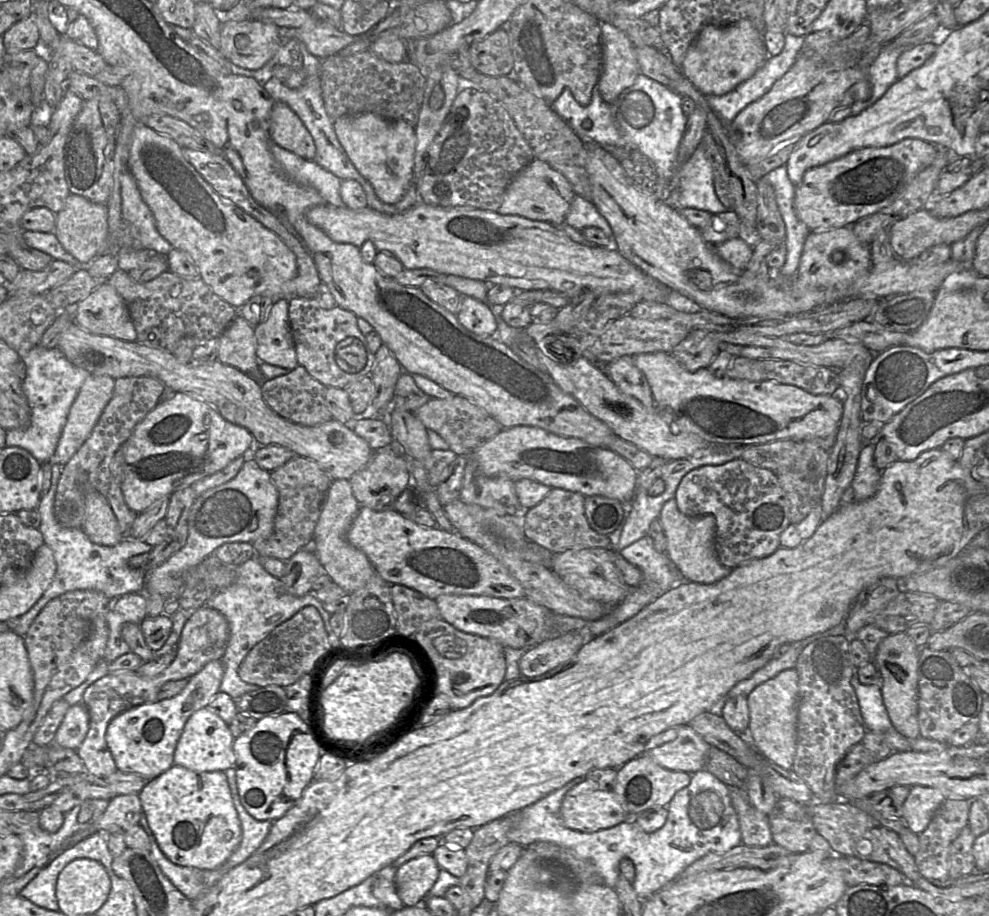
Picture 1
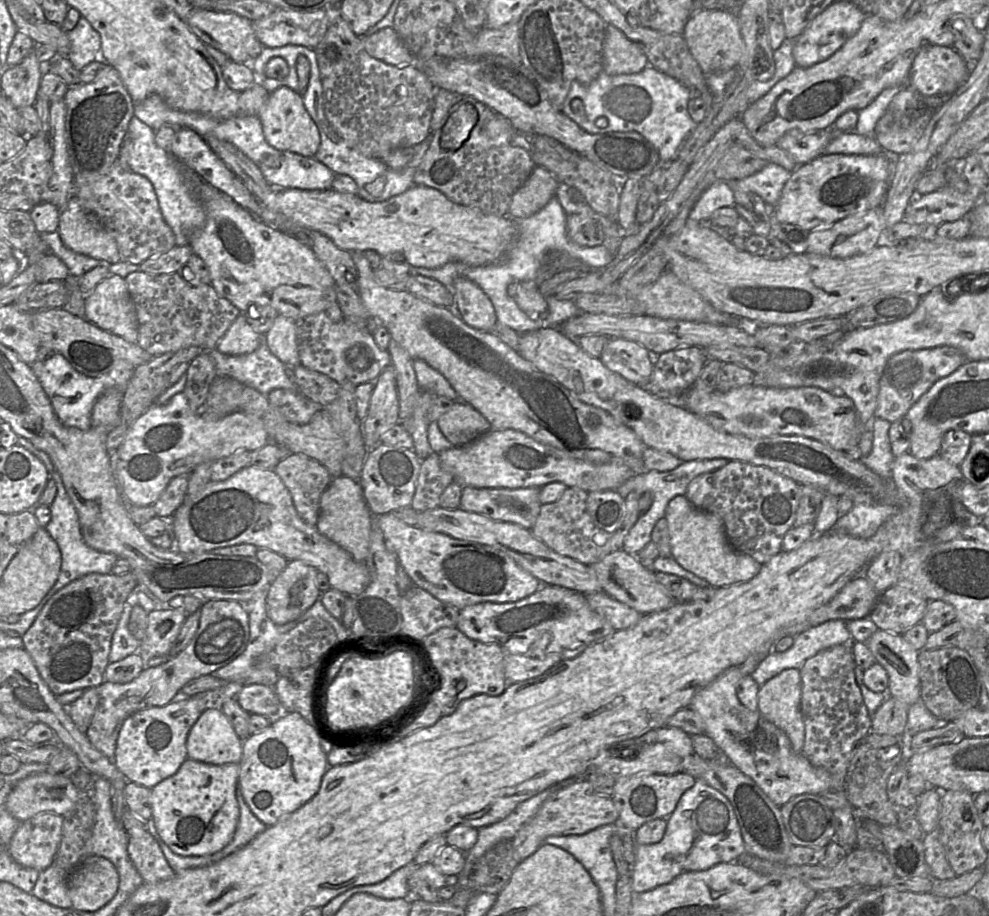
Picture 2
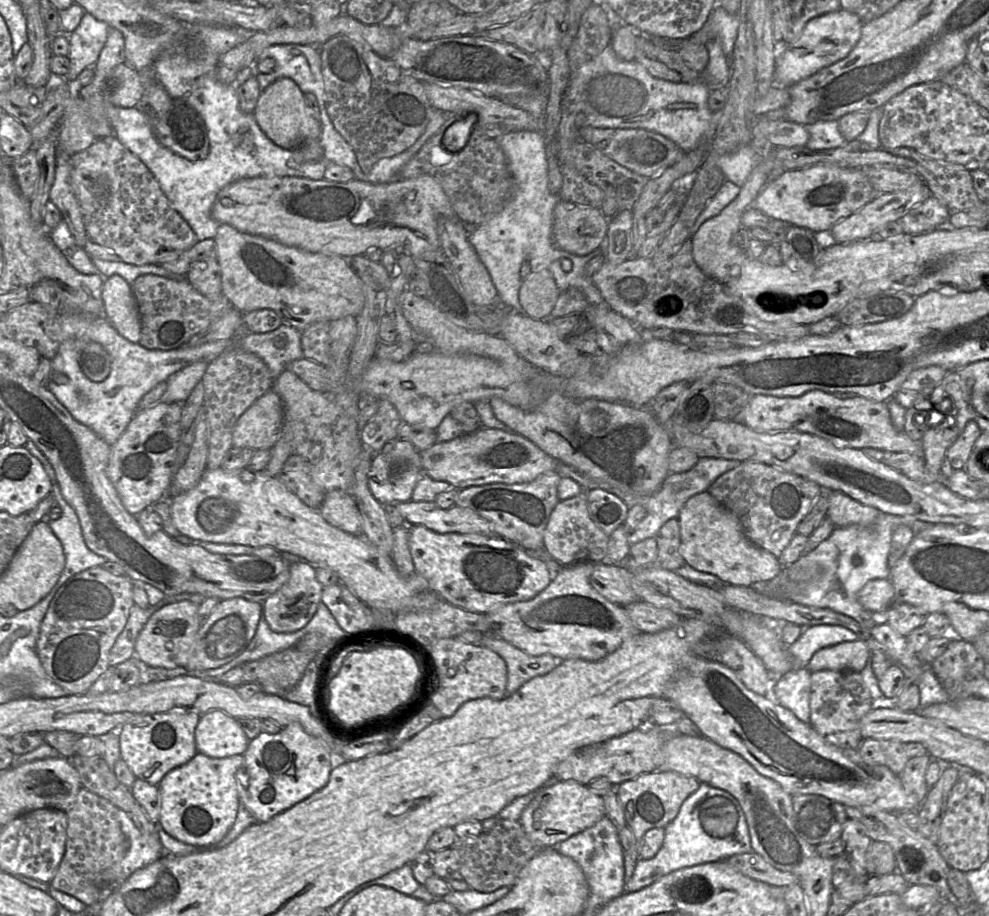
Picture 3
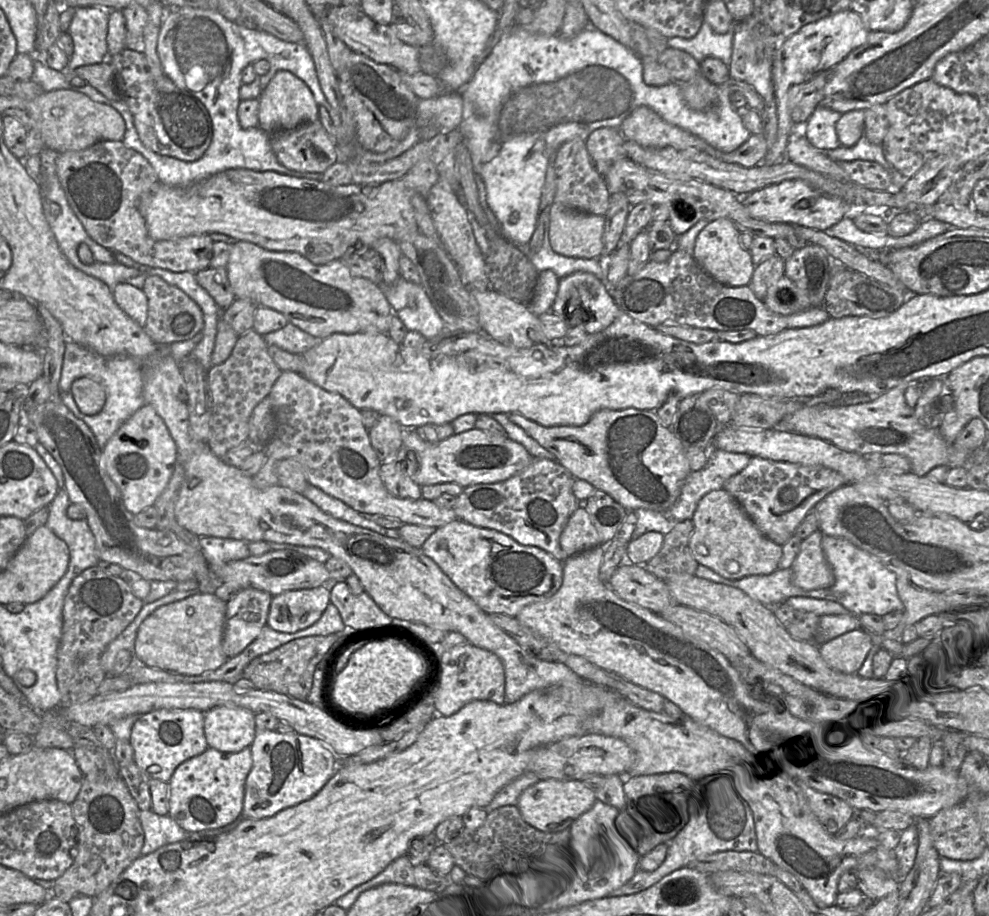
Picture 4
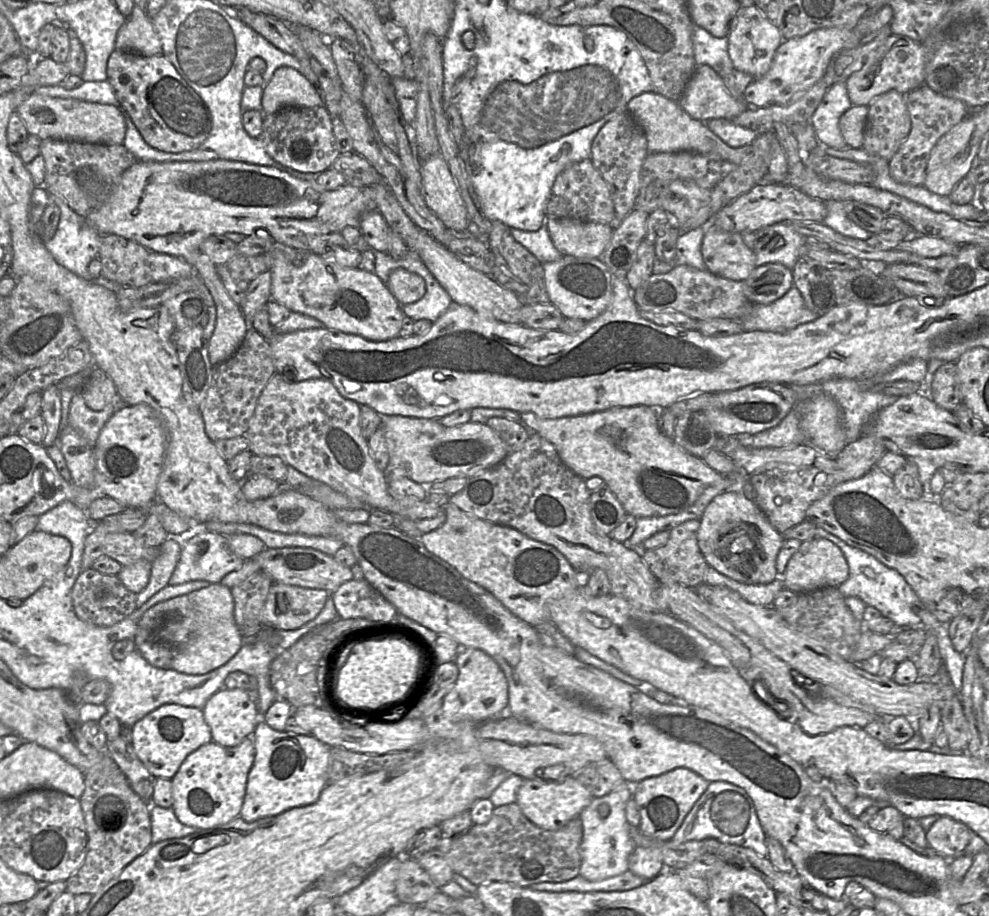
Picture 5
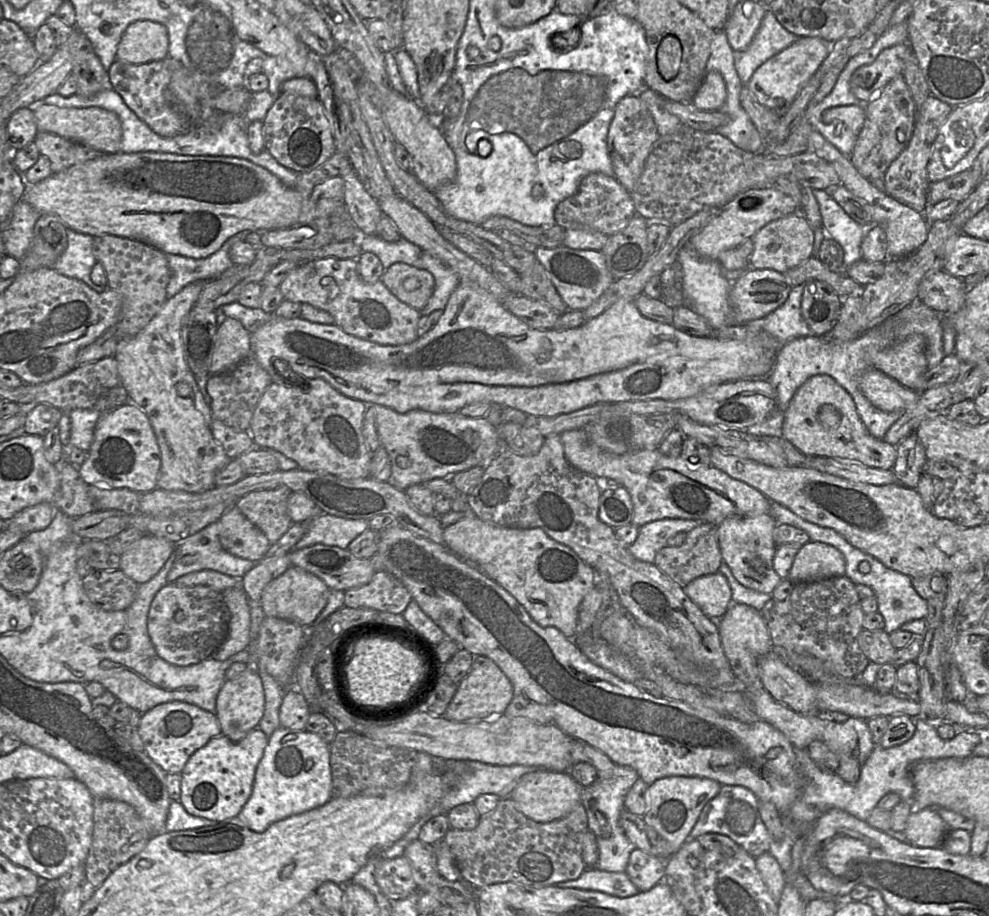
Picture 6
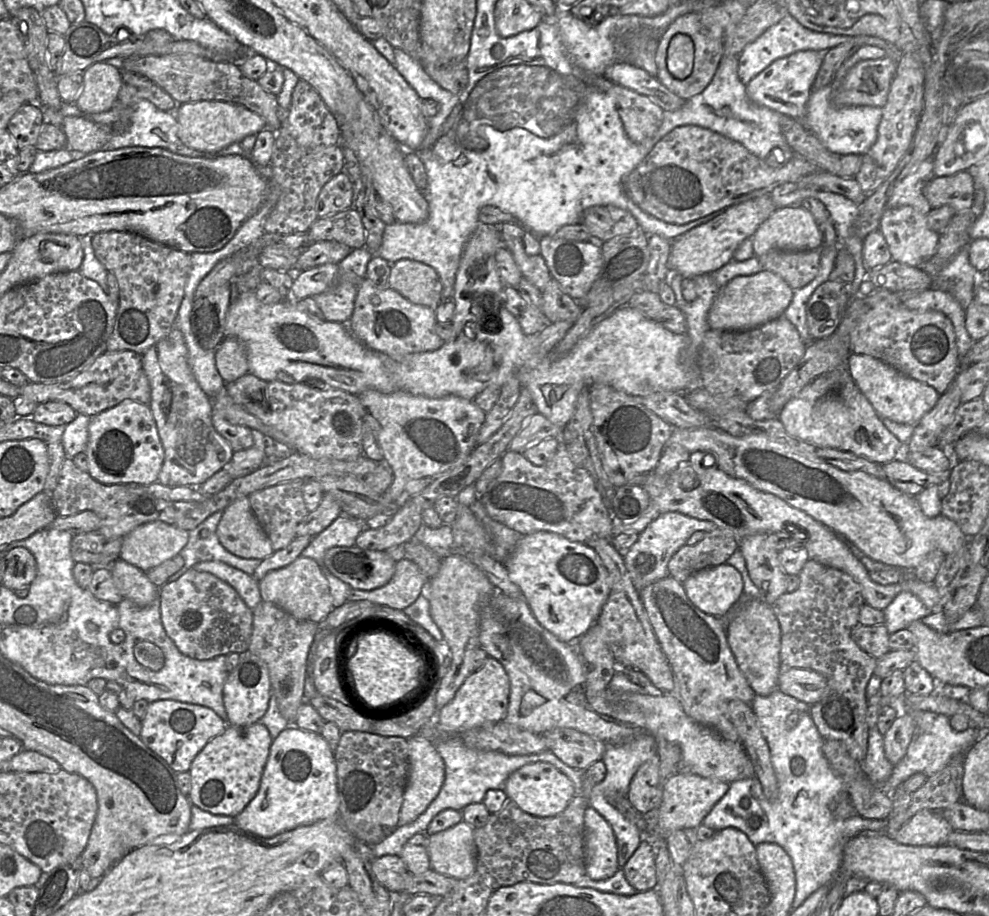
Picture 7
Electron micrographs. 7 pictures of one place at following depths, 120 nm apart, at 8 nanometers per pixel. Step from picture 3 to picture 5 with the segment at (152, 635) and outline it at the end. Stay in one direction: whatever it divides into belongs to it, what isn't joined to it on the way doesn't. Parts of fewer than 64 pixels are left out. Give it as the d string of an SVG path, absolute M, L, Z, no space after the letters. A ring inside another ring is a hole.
M221 583L188 595L160 602L144 613L140 628L156 628L168 616L176 615L178 627L173 630L174 655L171 669L189 675L209 673L232 659L244 644L234 619L234 599L230 588Z

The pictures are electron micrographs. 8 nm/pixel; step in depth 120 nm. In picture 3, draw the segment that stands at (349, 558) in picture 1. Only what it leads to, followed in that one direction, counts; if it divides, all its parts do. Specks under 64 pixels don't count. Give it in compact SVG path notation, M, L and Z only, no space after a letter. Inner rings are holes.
M347 490L326 492L318 511L331 526L352 535L362 535L362 517L354 497Z

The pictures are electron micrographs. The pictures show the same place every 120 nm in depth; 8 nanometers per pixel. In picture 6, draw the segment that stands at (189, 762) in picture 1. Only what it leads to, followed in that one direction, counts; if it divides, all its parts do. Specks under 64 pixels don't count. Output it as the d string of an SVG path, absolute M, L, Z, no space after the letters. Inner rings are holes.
M248 666L234 679L225 680L217 695L214 712L221 727L221 734L233 741L244 738L251 730L258 727L264 712L264 703L263 685L255 666Z

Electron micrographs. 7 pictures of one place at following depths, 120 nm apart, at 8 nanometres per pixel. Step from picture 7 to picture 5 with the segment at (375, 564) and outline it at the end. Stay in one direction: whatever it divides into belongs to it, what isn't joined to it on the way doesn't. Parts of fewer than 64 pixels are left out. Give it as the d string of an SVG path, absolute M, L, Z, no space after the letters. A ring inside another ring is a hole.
M283 547L264 549L257 556L261 571L265 572L273 583L298 586L309 589L321 589L334 593L343 583L353 579L351 568L339 564L333 556L306 547Z

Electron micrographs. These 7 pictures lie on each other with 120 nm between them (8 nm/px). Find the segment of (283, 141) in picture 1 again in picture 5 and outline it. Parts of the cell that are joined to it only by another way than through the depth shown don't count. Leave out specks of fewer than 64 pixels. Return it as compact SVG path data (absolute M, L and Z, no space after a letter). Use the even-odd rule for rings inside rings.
M279 67L264 88L261 111L270 115L285 106L318 107L322 100L314 85L299 71Z

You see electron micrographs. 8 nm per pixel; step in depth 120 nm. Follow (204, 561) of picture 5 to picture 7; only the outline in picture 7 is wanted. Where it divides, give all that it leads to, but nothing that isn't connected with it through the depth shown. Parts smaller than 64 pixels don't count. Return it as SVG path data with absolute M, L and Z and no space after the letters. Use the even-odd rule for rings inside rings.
M223 511L215 512L200 523L196 528L189 531L188 542L180 551L179 555L184 559L183 567L173 574L167 582L173 582L180 578L185 571L195 564L204 561L219 561L237 568L249 575L253 575L262 560L244 559L230 553L220 543L217 536L217 527L221 520ZM202 530L208 530L207 538L201 538Z

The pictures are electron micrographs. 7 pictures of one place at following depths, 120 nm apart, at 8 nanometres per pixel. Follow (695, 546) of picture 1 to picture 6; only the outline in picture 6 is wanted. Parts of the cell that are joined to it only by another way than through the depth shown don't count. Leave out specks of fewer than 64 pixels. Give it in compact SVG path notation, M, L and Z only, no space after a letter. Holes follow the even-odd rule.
M767 513L754 517L734 515L717 525L723 562L728 565L735 579L747 588L771 595L782 581L773 567L773 559L778 547L773 539L776 525L774 518Z

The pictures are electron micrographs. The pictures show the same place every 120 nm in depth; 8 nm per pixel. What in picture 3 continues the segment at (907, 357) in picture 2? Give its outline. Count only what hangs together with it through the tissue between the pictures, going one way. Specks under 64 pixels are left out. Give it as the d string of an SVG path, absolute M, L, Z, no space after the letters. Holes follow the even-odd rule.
M935 365L914 370L893 395L893 398L902 407L909 409L928 398L947 373L947 370Z

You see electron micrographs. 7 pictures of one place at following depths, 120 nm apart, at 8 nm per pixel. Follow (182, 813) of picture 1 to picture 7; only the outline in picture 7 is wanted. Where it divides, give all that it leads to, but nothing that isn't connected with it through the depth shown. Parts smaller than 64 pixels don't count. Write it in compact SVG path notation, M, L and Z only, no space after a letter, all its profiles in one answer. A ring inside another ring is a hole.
M227 725L193 759L188 798L192 805L215 815L237 816L256 795L273 739L265 725Z

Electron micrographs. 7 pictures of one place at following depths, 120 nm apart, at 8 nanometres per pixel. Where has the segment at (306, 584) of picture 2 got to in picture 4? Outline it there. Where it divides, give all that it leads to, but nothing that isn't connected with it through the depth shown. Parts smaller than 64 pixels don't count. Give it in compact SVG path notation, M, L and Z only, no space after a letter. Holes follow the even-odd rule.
M328 586L272 596L266 626L281 633L304 630L320 619L330 603L329 596Z

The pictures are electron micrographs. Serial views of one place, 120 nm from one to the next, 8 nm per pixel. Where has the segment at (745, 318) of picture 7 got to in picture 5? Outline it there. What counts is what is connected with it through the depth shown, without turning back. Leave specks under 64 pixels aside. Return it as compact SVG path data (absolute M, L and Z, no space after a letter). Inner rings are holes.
M778 263L755 267L744 282L744 294L752 304L770 304L793 287L791 269Z

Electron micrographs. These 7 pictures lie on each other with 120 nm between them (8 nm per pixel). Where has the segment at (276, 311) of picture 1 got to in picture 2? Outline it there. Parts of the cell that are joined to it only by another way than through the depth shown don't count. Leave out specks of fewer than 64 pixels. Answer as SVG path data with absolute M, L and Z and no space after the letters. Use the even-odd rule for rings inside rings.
M278 314L272 327L262 336L270 351L285 365L300 364L294 320Z

